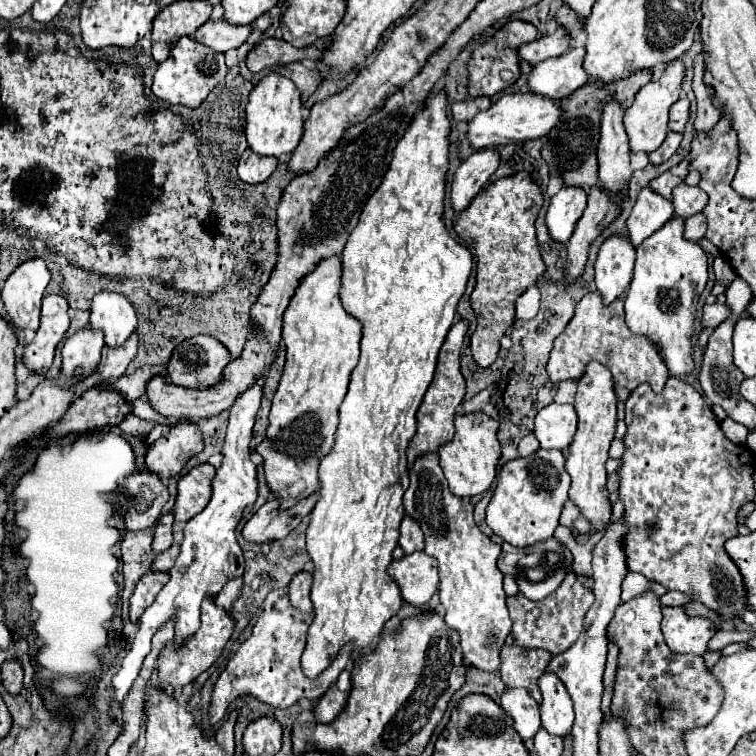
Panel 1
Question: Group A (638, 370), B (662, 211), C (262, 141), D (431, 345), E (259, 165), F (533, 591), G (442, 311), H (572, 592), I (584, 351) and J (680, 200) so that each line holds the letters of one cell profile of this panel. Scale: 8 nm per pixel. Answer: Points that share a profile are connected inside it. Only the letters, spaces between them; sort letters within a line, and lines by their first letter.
A I
B
C
D G
E
F
H
J

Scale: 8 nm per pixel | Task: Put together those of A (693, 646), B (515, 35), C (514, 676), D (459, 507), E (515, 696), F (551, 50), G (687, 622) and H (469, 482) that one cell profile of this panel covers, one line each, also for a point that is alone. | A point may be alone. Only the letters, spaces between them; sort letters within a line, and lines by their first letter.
A G
B
C
D
E
F
H

